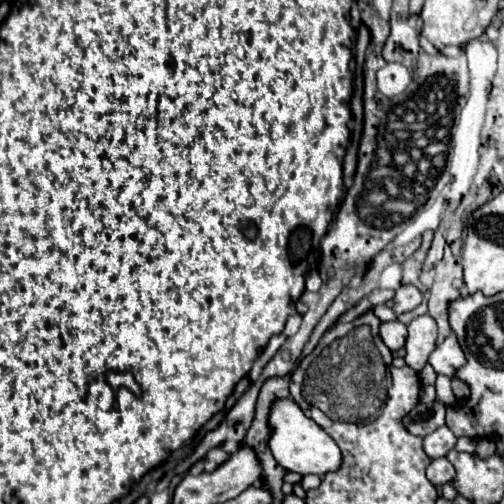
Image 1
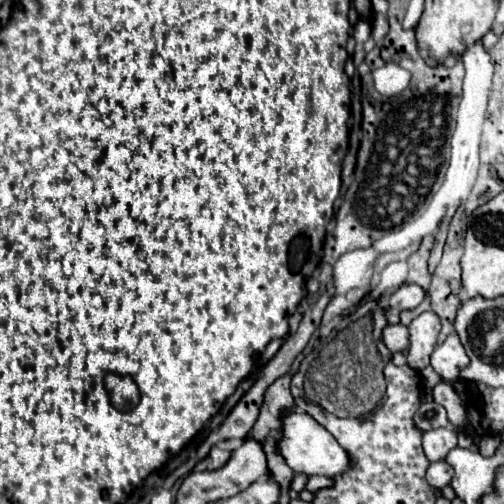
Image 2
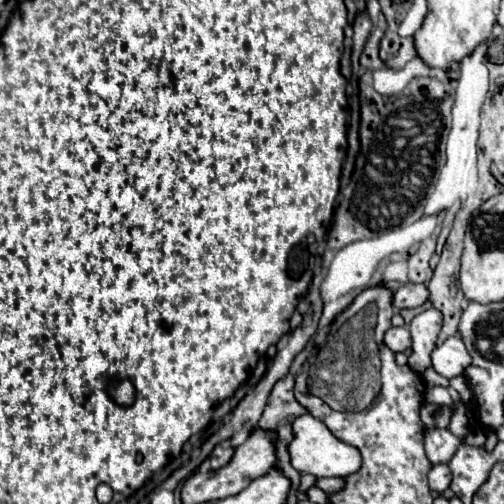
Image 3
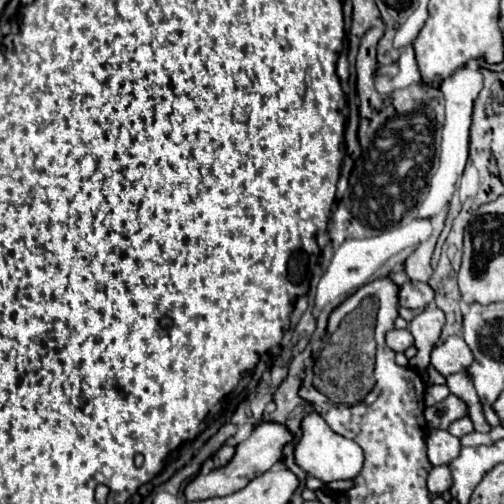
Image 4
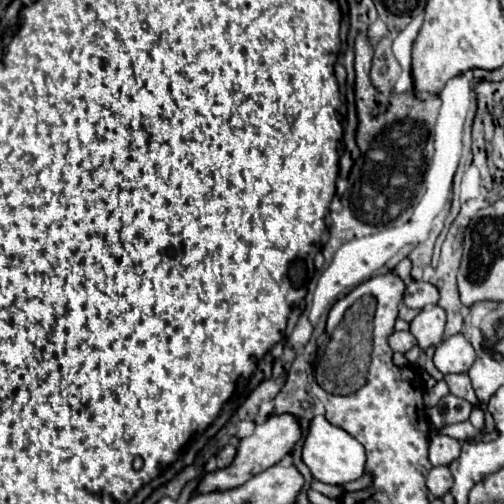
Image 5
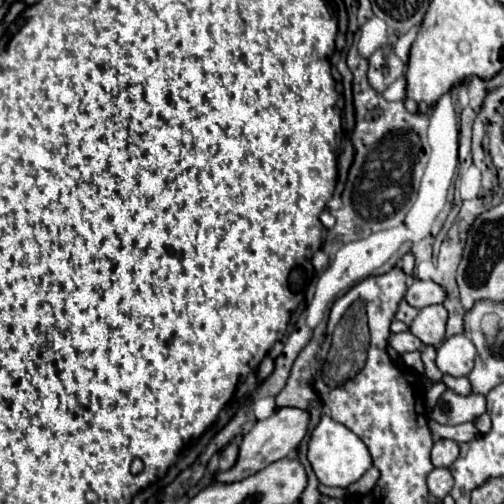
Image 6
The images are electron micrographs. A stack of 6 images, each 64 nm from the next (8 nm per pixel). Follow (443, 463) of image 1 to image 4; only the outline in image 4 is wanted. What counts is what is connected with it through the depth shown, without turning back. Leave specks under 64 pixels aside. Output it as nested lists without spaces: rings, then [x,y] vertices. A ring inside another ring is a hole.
[[[436,466],[430,470],[428,474],[428,490],[430,494],[438,496],[442,492],[446,492],[452,486],[452,474],[448,466]]]

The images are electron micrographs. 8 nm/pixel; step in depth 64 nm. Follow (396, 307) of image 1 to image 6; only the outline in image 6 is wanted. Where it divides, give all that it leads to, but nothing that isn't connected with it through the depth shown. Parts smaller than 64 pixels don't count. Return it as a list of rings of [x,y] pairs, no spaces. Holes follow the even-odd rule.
[[[416,280],[408,286],[406,290],[406,302],[414,308],[424,308],[424,306],[432,306],[432,304],[440,304],[446,298],[444,290],[432,282],[432,280]]]

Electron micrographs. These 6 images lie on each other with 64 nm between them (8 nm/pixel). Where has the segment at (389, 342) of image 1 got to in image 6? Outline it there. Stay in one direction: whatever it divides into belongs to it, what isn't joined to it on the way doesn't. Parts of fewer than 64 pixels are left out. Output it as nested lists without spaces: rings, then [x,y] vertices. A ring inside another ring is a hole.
[[[400,332],[400,334],[394,334],[390,338],[390,346],[398,352],[398,354],[404,354],[404,352],[412,352],[412,350],[422,350],[424,344],[410,332]]]

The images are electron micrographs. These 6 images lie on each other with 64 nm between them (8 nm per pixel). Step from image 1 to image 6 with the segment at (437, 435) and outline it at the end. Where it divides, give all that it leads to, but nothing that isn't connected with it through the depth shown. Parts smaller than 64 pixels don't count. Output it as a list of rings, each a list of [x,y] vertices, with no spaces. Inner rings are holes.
[[[438,440],[432,446],[432,464],[436,468],[448,468],[460,454],[460,448],[454,440]]]

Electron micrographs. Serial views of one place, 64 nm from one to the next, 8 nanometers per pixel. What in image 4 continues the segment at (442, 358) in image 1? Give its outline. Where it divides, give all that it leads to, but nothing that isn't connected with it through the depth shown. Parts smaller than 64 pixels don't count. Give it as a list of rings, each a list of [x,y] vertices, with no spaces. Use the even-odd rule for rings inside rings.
[[[450,336],[444,344],[432,350],[432,366],[442,376],[464,372],[472,364],[472,360],[472,352],[462,336]]]

